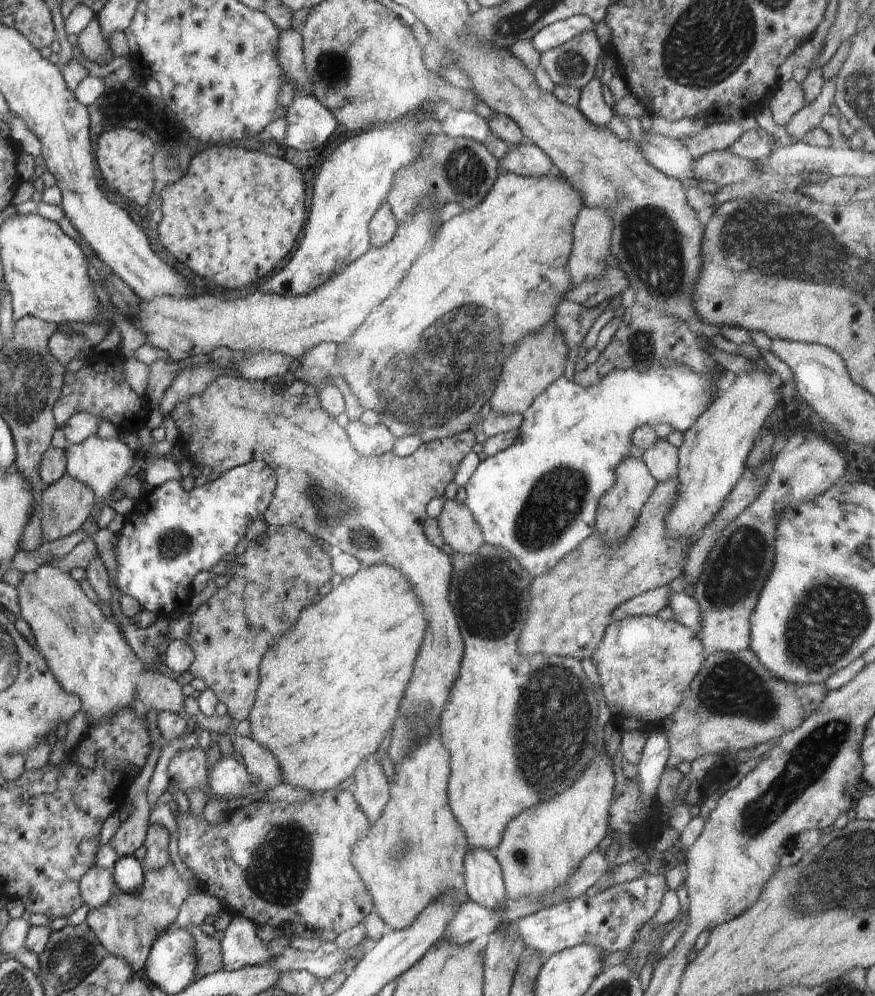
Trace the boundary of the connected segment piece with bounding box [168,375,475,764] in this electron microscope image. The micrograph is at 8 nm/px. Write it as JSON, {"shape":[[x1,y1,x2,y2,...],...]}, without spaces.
{"shape":[[227,375,217,376,203,391,182,399,180,407,168,417,180,429,182,438,179,446,188,450,189,455,194,455,196,466,210,464,210,468,225,473,248,460,257,459,275,470,277,485,263,513,268,525,294,525,311,535,320,536,320,540,329,547,339,546,343,553,355,556,361,564,388,564,409,579,424,608,427,625,406,696,400,704,398,718,394,720,392,744,387,749,392,762,398,764,414,746,414,740,419,743,430,731,438,729,438,716,449,699,448,692,453,687,454,676,458,676,463,657,463,638,449,601,452,561,448,554,426,538,423,523,428,518,426,505,432,498,444,496,444,489,452,482,461,460,472,450,475,434,464,431,440,440,423,442,414,454,406,458,392,451,380,456,363,457,352,446,345,429,323,408,318,390,309,384,296,379,286,390,276,394,266,381,249,381]]}

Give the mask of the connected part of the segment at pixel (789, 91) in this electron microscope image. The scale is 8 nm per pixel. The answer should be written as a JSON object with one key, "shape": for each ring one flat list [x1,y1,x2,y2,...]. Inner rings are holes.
{"shape":[[792,77,783,80,770,100,772,118,778,126,785,127,788,121,805,105,801,84]]}

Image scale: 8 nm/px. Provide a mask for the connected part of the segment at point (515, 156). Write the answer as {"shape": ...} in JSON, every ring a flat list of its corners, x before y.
{"shape":[[528,140,510,145,499,164,508,172,525,177,562,176,551,158,538,145]]}

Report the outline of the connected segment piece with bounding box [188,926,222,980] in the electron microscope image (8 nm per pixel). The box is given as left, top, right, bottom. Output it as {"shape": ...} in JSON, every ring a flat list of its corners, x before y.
{"shape":[[191,926,188,930,196,943,197,964,194,966,194,970,195,980,198,980,204,975,212,974,222,968,220,941,212,936,205,935,200,927]]}

